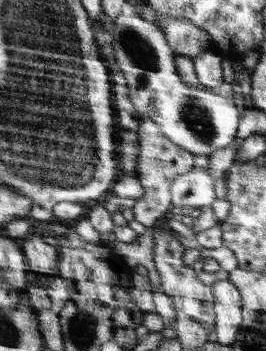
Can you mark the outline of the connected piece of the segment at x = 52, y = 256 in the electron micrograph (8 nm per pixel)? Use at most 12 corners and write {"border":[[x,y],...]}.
{"border":[[41,236],[21,248],[30,271],[57,273],[59,251]]}

